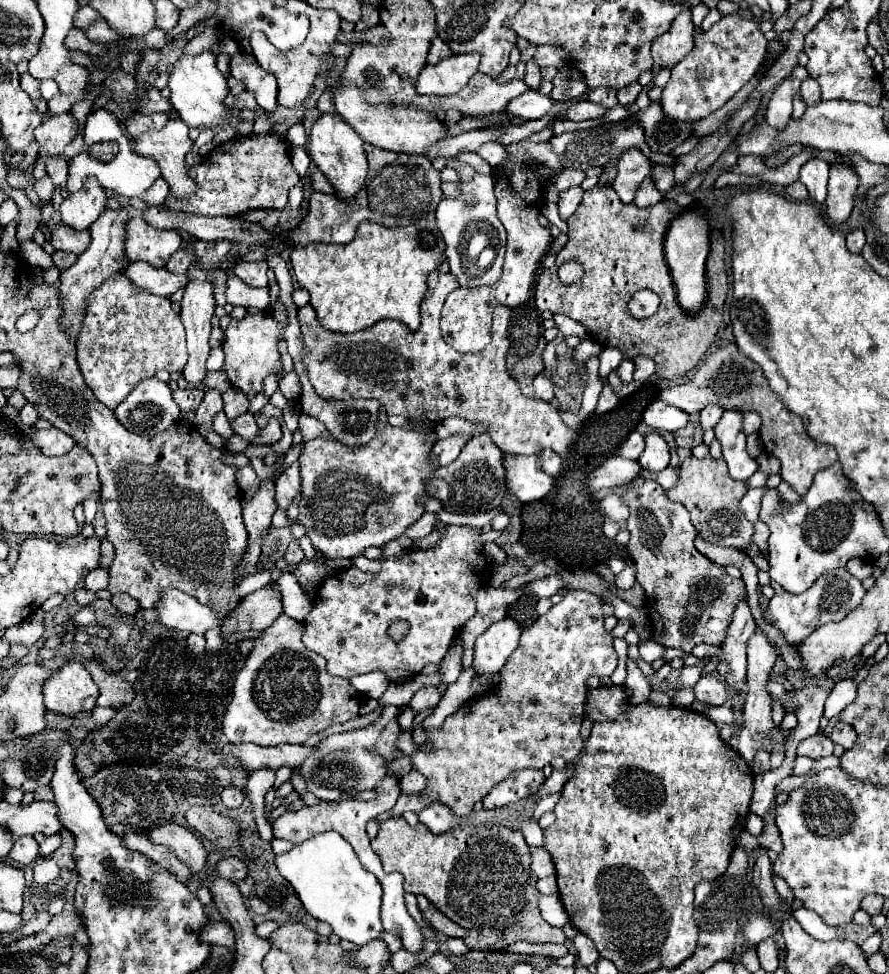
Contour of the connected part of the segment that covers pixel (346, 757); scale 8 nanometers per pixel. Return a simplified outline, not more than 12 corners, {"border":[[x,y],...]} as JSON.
{"border":[[399,715],[331,735],[301,765],[321,801],[373,789],[387,775],[375,739]]}

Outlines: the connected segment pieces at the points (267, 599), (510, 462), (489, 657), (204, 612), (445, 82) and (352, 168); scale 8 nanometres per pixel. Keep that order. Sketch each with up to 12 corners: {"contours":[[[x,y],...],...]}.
{"contours":[[[281,593],[243,597],[223,631],[263,631],[283,613]],[[505,455],[507,493],[543,499],[553,477],[539,455]],[[505,617],[473,645],[477,677],[499,673],[519,643],[519,625]],[[179,589],[163,591],[157,621],[175,631],[205,633],[223,623]],[[451,55],[427,65],[419,95],[459,93],[477,73],[479,57]],[[323,113],[309,153],[335,191],[351,199],[367,177],[363,139]]]}

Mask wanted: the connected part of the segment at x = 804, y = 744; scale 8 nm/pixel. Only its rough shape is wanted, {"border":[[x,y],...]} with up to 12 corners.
{"border":[[825,735],[799,743],[797,755],[811,759],[833,755],[833,741]]}

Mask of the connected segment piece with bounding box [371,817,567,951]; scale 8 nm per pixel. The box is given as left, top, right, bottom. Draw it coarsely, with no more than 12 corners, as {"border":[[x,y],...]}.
{"border":[[403,817],[385,873],[467,927],[469,951],[565,943],[539,911],[523,835]]}

